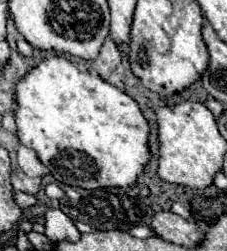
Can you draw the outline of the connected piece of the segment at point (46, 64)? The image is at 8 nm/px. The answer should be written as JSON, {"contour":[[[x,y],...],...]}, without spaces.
{"contour":[[[64,57],[44,59],[34,67],[22,81],[16,85],[16,125],[18,139],[28,149],[38,153],[38,159],[50,169],[56,181],[80,189],[98,189],[98,187],[132,187],[138,181],[144,165],[150,161],[152,153],[148,149],[150,127],[144,119],[138,103],[110,85],[102,77],[80,71],[74,63]]]}

